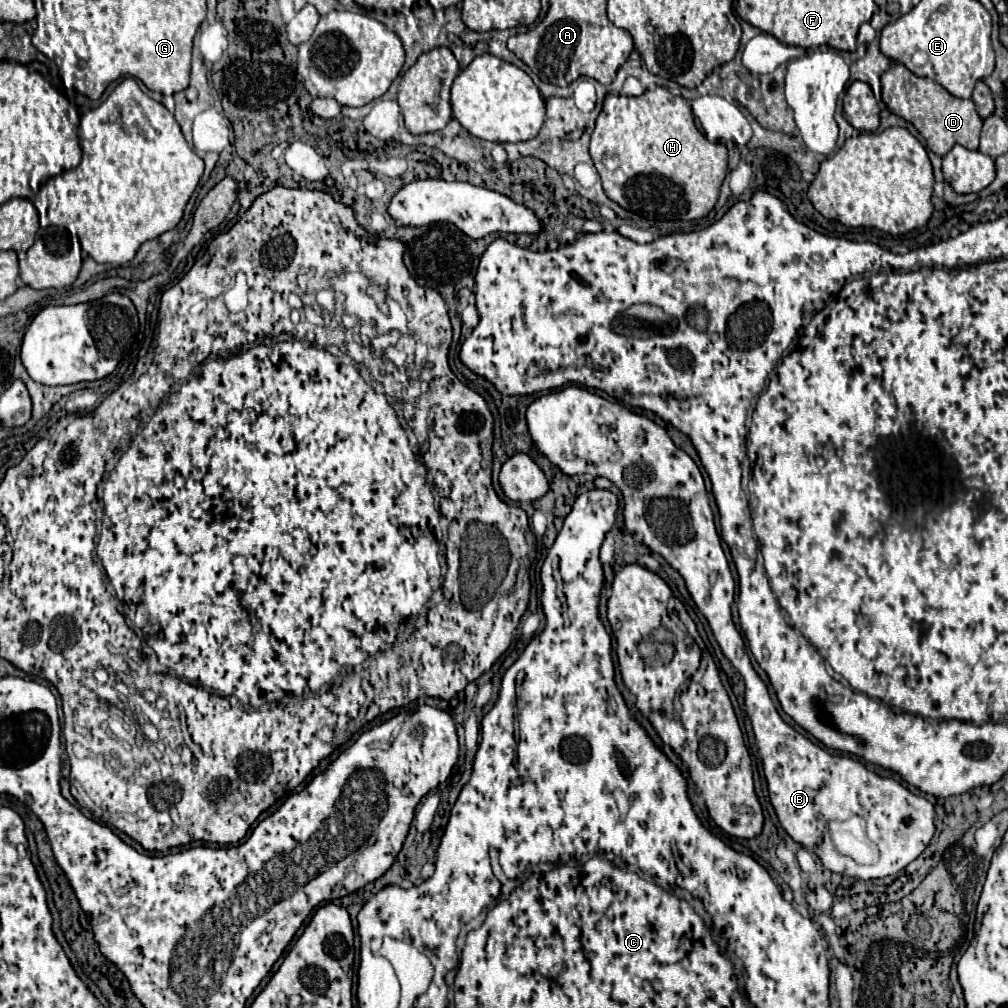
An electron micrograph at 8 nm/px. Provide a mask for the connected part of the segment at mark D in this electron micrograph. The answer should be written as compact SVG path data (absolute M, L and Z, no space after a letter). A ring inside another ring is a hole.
M893 64L883 76L881 76L882 101L887 108L911 122L919 134L925 138L927 148L933 150L939 156L945 156L953 144L961 144L967 150L979 148L979 134L983 120L979 118L973 100L963 100L957 96L951 96L943 86L939 86L931 78L915 76L909 72L903 64Z

